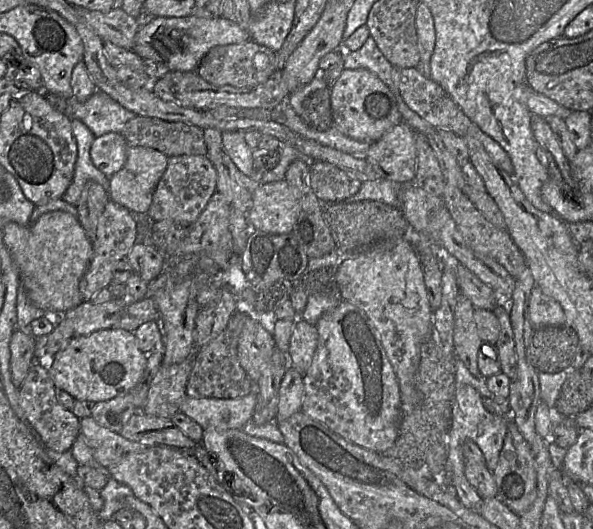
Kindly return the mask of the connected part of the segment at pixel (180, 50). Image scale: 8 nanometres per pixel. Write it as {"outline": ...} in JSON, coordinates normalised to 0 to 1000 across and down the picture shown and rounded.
{"outline":[[[261,32],[234,55],[223,96],[243,113],[277,121],[285,134],[331,134],[342,110],[363,87],[408,81],[423,76],[418,57],[408,55],[396,40],[376,32]]]}

